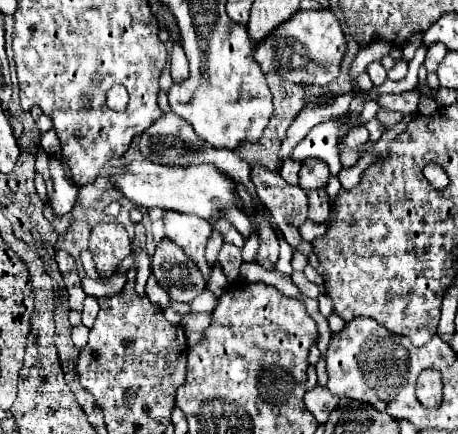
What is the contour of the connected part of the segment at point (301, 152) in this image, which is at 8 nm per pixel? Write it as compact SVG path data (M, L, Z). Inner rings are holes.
M344 114L342 118L330 118L318 126L314 126L308 136L298 142L290 154L292 160L304 160L304 158L322 158L330 162L330 172L336 176L342 168L340 154L334 154L334 146L338 146L338 122L346 122L346 130L352 130L356 122L350 114Z

